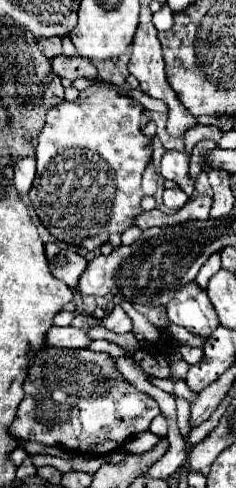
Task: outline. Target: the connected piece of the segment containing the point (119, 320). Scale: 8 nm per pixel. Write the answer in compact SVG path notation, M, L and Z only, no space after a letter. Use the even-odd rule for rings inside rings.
M119 305L111 311L111 315L103 317L103 319L87 317L87 325L89 327L105 327L105 329L109 329L113 333L129 333L131 331L131 319Z

